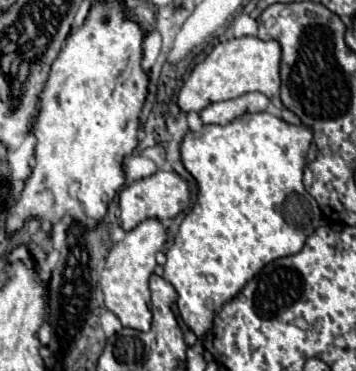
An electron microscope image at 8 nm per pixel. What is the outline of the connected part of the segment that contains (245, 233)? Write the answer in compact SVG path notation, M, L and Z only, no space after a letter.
M263 111L263 113L247 113L227 125L203 125L201 131L189 131L183 139L183 145L181 145L181 159L183 159L183 165L185 169L197 179L197 185L199 185L199 195L197 195L197 203L195 203L191 211L187 214L187 217L183 219L181 227L179 227L179 233L175 237L175 243L173 247L167 251L167 263L165 263L165 279L175 287L179 299L177 299L177 305L179 305L179 313L181 313L181 319L191 327L191 331L197 335L197 341L203 343L207 331L211 329L213 325L213 317L215 313L225 305L229 303L233 297L239 295L239 291L245 287L245 283L249 279L253 279L261 269L263 265L279 259L279 257L287 257L287 255L295 255L303 249L305 245L305 239L321 225L325 225L325 221L321 221L321 209L317 205L317 201L305 191L303 187L303 167L305 167L305 155L309 151L309 145L311 145L311 131L303 125L289 125L285 123L283 119L275 117L273 113L269 111Z

